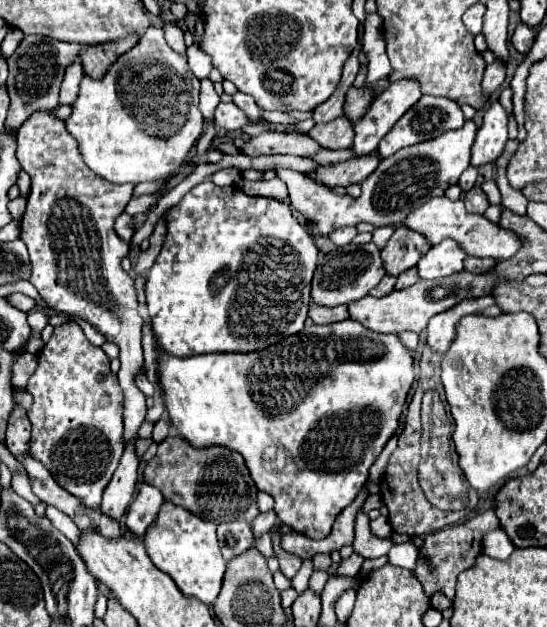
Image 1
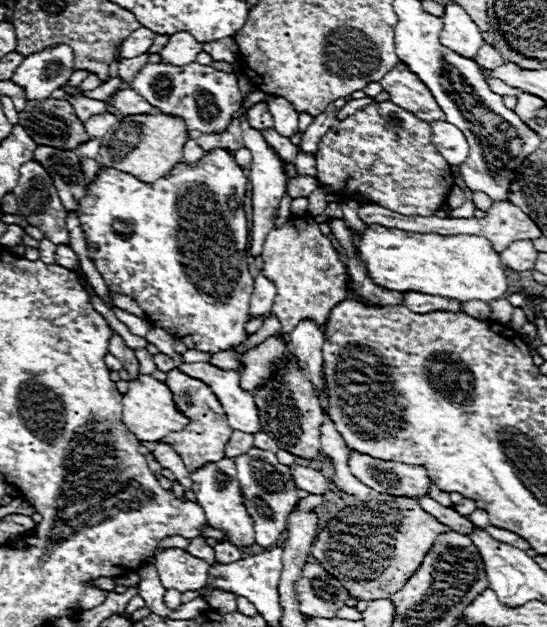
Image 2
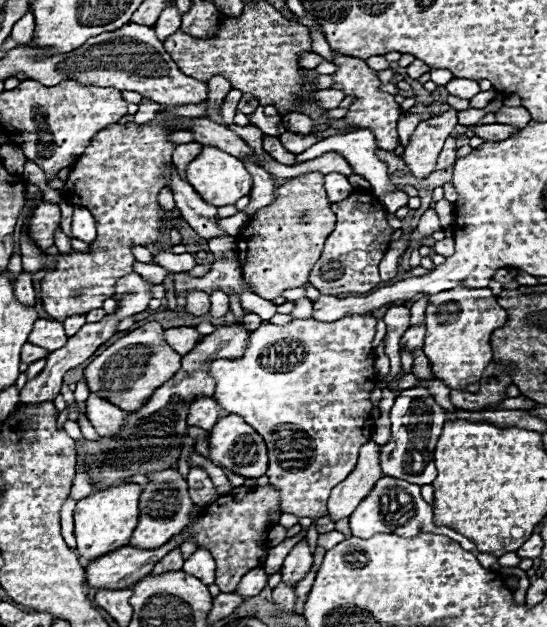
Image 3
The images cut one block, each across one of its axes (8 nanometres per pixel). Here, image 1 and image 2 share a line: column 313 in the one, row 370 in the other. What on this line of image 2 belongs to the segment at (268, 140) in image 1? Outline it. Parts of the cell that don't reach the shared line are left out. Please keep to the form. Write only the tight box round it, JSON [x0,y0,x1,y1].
[136,348,156,374]

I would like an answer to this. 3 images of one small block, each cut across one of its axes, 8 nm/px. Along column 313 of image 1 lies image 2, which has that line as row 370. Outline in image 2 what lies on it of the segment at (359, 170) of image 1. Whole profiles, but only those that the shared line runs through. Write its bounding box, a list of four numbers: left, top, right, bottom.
[160,368,232,472]

